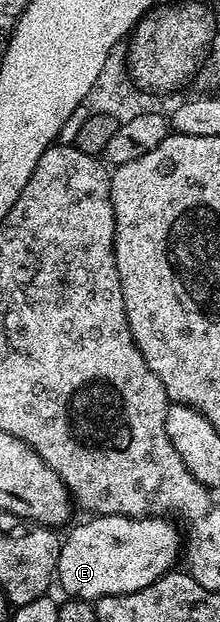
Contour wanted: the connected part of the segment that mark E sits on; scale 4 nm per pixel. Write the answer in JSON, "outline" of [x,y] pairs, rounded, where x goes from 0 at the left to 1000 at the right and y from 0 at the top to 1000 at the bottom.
{"outline":[[[455,826],[391,836],[400,839],[364,846],[318,847],[323,860],[282,867],[268,881],[268,904],[250,908],[259,942],[291,949],[305,961],[377,961],[391,968],[432,968],[477,958],[618,955],[641,945],[709,936],[736,923],[782,921],[800,915],[795,902],[809,897],[818,902],[823,852],[773,831],[591,833]]]}

